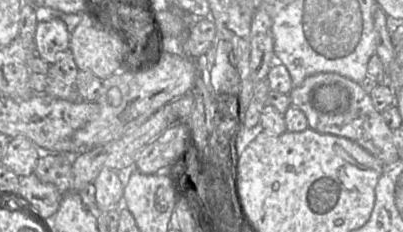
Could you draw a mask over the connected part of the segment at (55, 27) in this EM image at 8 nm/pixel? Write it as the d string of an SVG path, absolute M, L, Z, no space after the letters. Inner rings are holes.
M60 18L38 22L35 53L48 64L55 63L58 56L69 49L70 34L65 22Z

